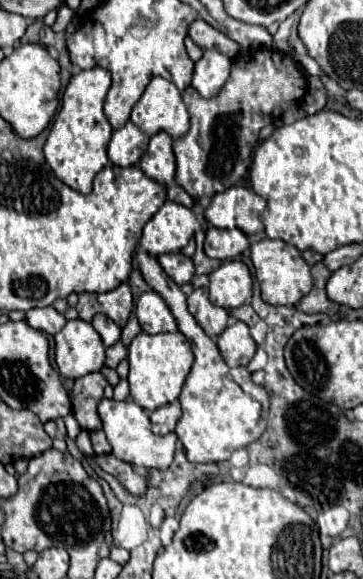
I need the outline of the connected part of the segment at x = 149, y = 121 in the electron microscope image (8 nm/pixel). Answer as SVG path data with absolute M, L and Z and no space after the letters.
M159 76L149 82L133 106L130 121L147 136L167 132L171 138L179 138L189 130L189 112L177 86Z

